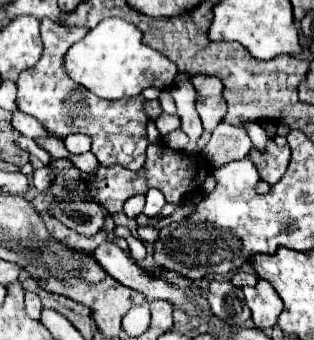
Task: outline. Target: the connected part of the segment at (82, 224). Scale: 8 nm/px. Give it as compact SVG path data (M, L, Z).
M56 201L50 203L50 215L82 235L94 235L104 227L104 211L94 201Z

